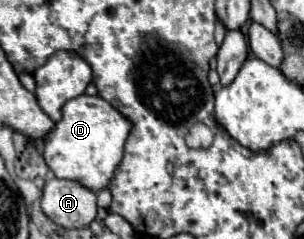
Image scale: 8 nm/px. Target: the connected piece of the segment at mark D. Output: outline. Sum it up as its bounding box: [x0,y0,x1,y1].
[42,93,130,193]

